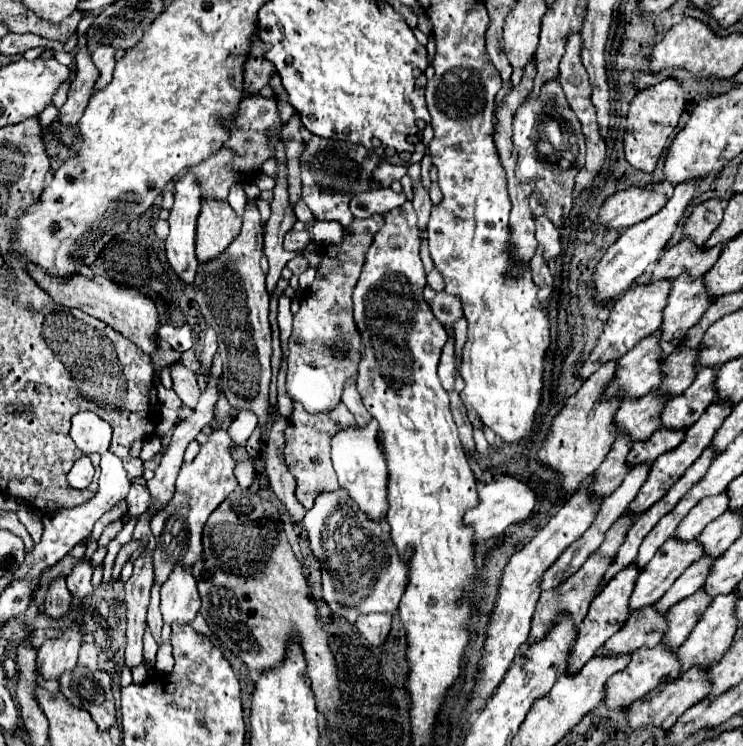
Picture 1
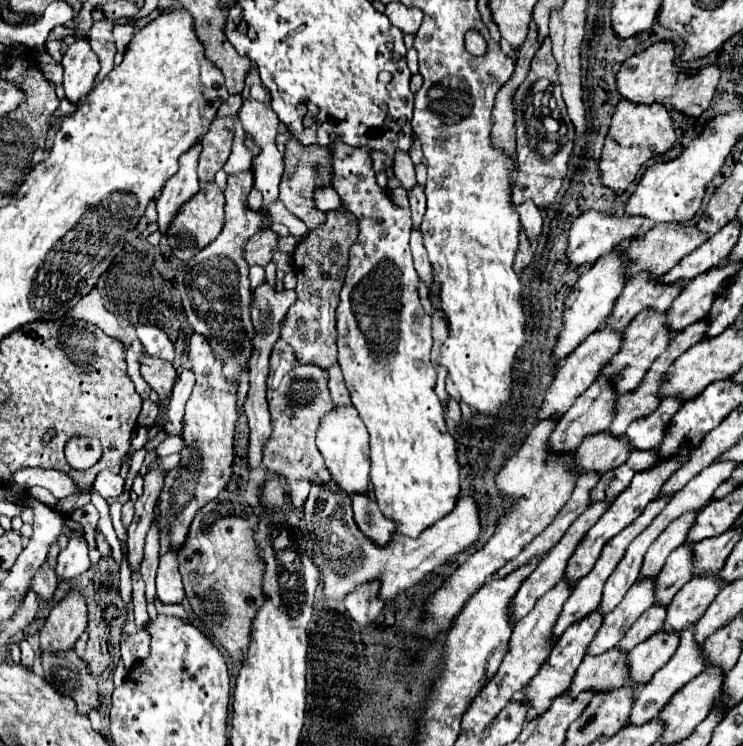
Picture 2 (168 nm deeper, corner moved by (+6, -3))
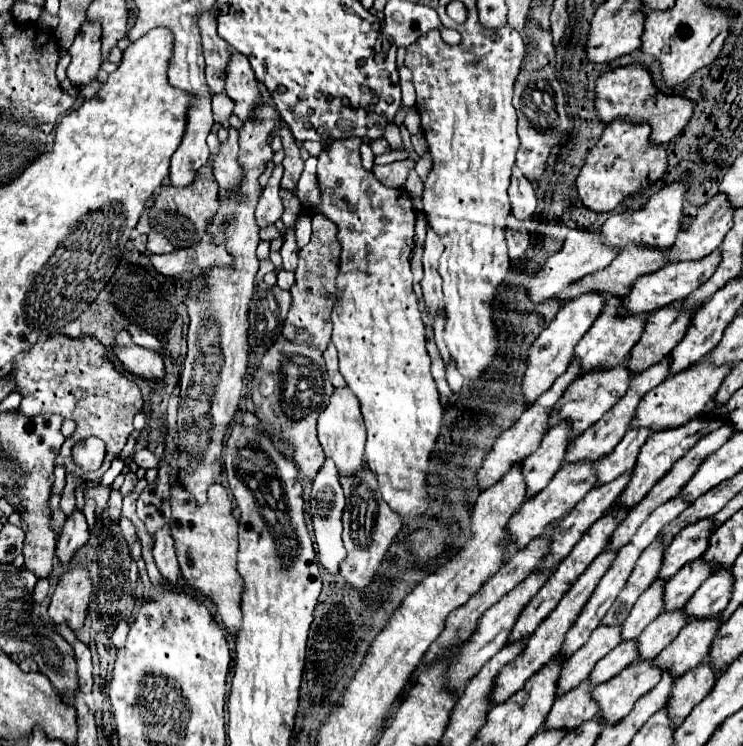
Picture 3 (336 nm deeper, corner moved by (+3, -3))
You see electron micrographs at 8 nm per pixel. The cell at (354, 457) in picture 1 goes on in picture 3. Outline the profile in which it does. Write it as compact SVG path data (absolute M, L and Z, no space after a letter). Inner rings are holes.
M347 386L333 390L327 408L319 416L317 430L319 430L319 442L325 450L325 454L335 460L341 474L353 474L353 472L357 472L357 468L363 466L365 424L361 420L361 410L359 410L359 404L357 404L357 396L353 396L353 392Z

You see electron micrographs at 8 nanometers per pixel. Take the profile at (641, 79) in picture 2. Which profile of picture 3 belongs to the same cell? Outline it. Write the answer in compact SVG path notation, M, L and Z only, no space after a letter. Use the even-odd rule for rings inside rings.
M629 64L625 68L615 68L605 74L601 74L595 82L595 110L597 120L603 124L611 124L617 118L629 120L633 124L647 122L651 126L651 144L667 144L671 138L675 138L685 124L689 122L693 114L693 104L681 96L665 96L659 94L657 88L651 82L651 76L645 66Z

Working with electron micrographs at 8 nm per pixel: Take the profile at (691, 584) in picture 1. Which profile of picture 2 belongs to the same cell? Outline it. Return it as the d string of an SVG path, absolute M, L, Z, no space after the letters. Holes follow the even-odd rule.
M652 604L652 608L648 608L634 624L632 628L626 632L626 636L620 640L620 648L622 650L632 650L638 642L646 640L648 636L652 636L654 632L658 632L666 622L666 606L662 604Z

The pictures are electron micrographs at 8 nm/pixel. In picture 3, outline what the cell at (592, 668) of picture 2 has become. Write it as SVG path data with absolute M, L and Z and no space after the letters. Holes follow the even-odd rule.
M589 680L581 682L581 688L561 696L555 700L553 708L549 710L543 728L545 730L577 730L583 722L591 720L597 714L597 704L589 700L591 688Z

